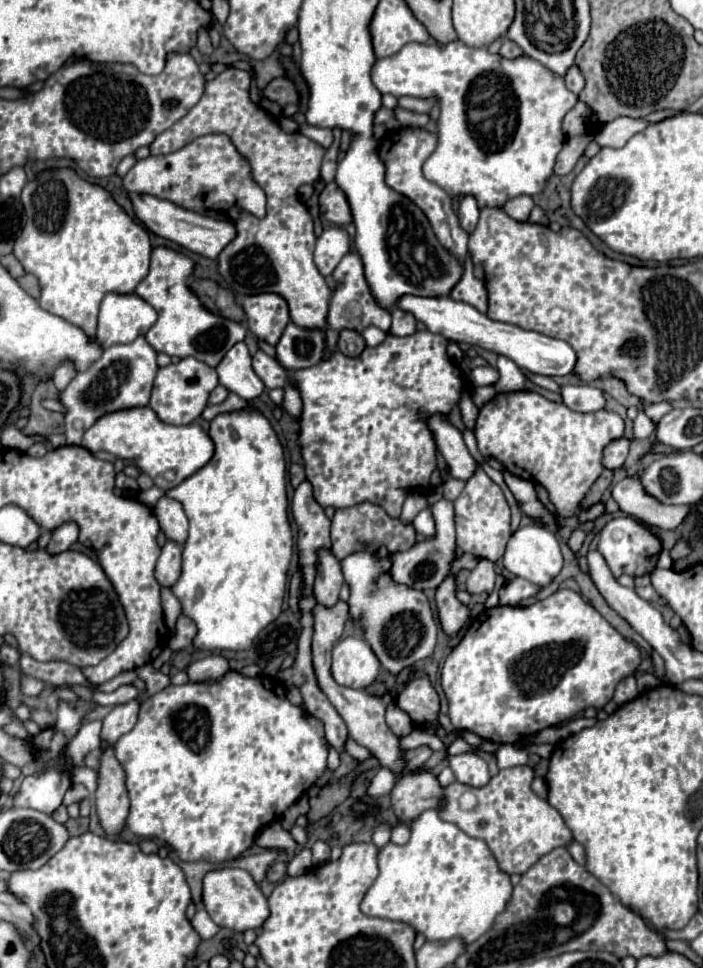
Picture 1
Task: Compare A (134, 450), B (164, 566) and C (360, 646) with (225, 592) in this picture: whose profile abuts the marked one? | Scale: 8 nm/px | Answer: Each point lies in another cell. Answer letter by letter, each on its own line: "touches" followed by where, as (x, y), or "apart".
A: touches (201, 466)
B: touches (181, 567)
C: apart

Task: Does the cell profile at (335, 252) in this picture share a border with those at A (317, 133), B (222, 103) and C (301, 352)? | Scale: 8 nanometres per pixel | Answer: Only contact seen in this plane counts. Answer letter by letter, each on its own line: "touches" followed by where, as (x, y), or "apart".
A: apart
B: touches (314, 261)
C: apart

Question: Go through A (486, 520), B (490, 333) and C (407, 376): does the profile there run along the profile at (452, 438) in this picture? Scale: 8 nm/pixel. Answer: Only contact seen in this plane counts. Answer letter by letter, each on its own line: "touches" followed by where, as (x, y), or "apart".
A: touches (472, 473)
B: apart
C: touches (431, 430)

